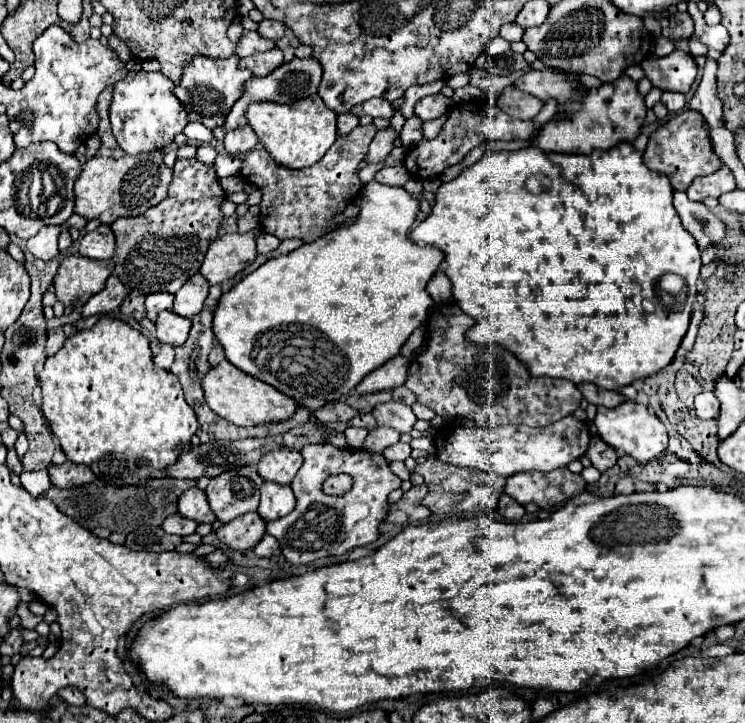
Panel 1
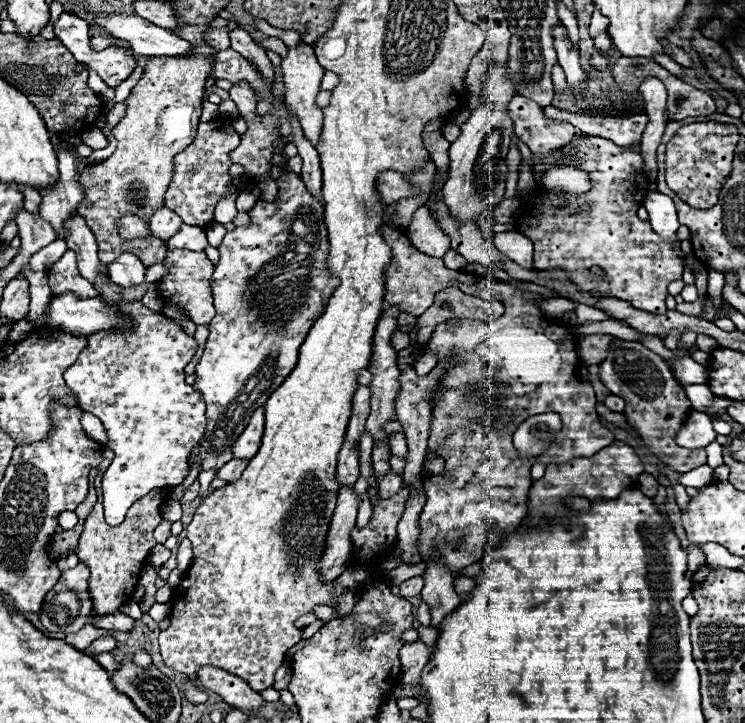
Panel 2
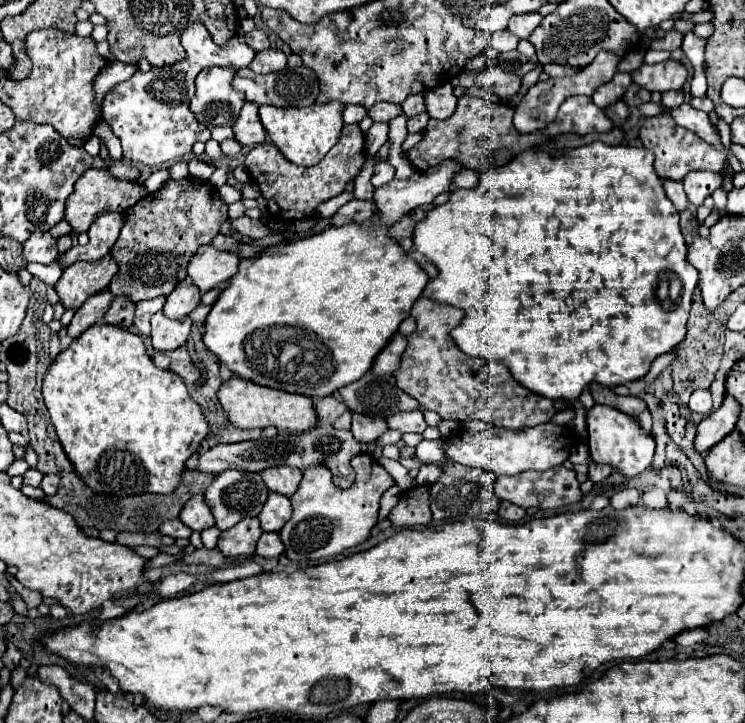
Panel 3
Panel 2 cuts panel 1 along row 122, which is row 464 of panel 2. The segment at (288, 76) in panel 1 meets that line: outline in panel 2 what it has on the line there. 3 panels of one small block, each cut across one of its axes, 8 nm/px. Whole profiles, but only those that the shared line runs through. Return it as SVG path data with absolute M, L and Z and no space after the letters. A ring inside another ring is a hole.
M230 460L230 462L226 462L226 464L218 470L216 476L222 478L222 480L226 480L226 482L236 482L236 480L242 476L244 468L246 468L246 462L242 462L242 460Z

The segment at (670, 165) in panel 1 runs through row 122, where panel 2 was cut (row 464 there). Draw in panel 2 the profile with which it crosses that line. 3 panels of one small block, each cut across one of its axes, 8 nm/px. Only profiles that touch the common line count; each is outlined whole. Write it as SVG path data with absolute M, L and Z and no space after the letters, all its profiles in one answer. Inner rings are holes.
M614 340L614 346L610 348L608 358L600 364L600 380L612 394L626 400L624 416L628 424L638 432L648 452L654 458L658 458L664 466L676 472L690 472L706 464L704 450L690 450L676 444L676 434L686 422L692 408L690 408L690 400L684 394L684 388L680 388L678 380L674 378L664 358L654 354L640 342ZM666 456L672 456L672 458L666 458Z

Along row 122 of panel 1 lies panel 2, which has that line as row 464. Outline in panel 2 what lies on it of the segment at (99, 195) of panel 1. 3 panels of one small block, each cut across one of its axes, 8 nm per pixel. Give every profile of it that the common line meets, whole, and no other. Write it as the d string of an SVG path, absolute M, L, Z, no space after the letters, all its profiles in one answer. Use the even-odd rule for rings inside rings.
M104 448L104 458L98 466L98 475L94 481L98 502L94 504L90 516L84 522L80 544L76 548L78 558L82 562L86 562L90 568L90 594L92 594L92 602L94 602L94 614L110 614L130 600L128 588L130 588L130 596L132 596L134 584L138 582L138 576L140 576L140 570L142 570L150 550L156 546L152 532L162 522L160 508L168 498L166 488L156 488L150 494L146 494L142 500L134 502L134 506L130 508L130 522L128 524L122 522L118 526L108 526L104 522L104 514L102 514L101 484L103 474L110 466L112 458L114 458L114 452L110 448Z

